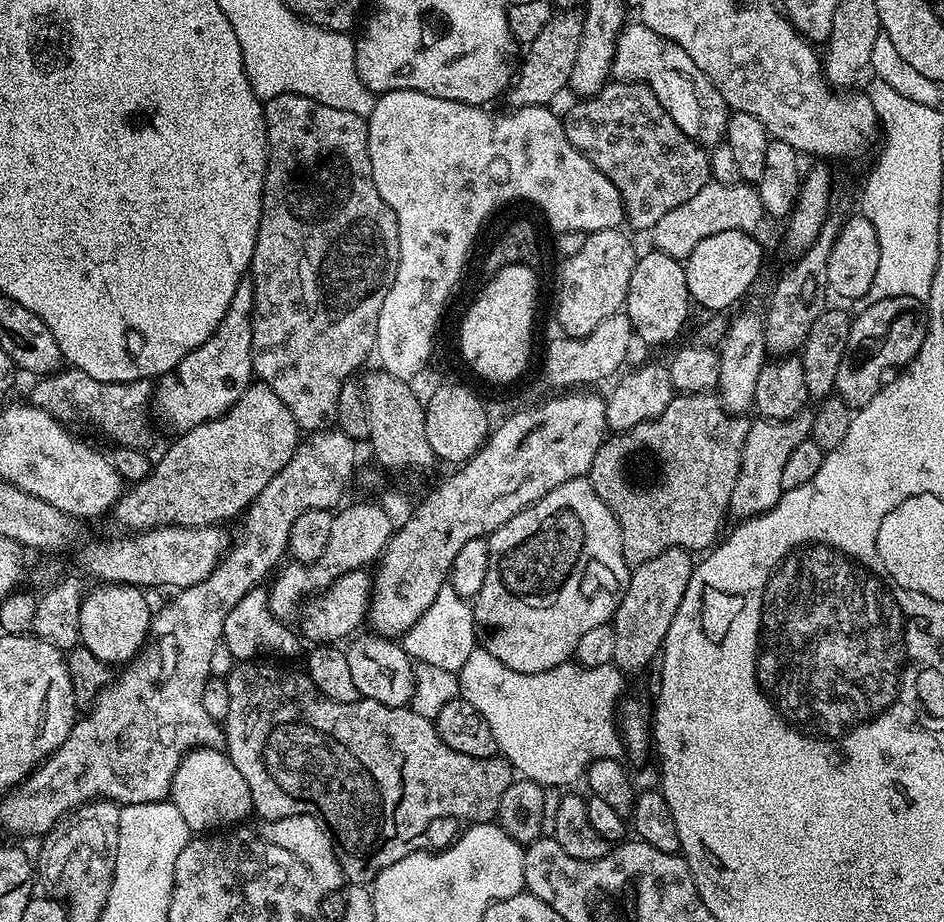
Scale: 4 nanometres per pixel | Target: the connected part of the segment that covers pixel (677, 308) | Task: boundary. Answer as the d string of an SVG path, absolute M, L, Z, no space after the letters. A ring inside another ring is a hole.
M650 250L644 256L641 255L634 266L634 274L630 274L630 290L626 294L624 308L632 323L632 331L635 339L644 344L668 344L684 328L688 320L688 304L690 297L686 286L686 270L683 263L670 257L669 254Z

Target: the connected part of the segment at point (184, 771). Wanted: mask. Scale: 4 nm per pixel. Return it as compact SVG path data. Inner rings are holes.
M219 747L193 748L181 759L172 779L170 802L178 806L178 814L186 818L186 826L194 834L231 829L247 821L254 812L246 778L238 774L238 766L234 766L227 751Z

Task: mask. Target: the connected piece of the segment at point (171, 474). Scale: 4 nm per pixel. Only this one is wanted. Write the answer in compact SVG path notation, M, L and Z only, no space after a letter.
M253 382L228 412L175 438L164 457L153 463L152 473L145 480L135 481L121 495L114 509L114 517L124 527L121 529L133 533L170 526L227 525L227 520L247 513L254 498L266 490L266 482L290 462L302 430L274 390L263 382Z

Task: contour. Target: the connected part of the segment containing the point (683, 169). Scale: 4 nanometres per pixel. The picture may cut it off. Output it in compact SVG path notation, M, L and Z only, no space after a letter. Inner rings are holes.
M608 82L593 96L575 102L562 116L566 138L614 182L624 203L627 227L651 230L670 210L710 183L709 153L678 130L678 122L666 114L645 84Z

